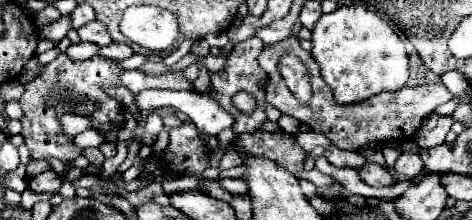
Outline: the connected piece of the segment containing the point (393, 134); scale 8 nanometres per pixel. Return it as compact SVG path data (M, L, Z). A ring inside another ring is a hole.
M296 37L278 41L276 45L264 45L260 57L258 57L260 67L266 71L268 75L268 83L266 83L266 103L276 107L280 113L292 115L296 117L302 125L308 125L314 131L324 133L338 149L348 149L348 151L356 151L368 145L376 145L376 143L386 143L386 141L410 141L414 139L416 131L420 129L422 121L434 113L434 109L446 101L452 99L452 95L448 93L448 89L442 83L428 83L428 85L418 85L418 87L402 87L398 91L386 91L386 93L378 93L366 101L358 101L358 103L346 103L340 105L336 103L336 99L332 97L332 89L322 81L320 71L318 71L318 63L314 61L310 51L304 51L298 43ZM284 53L292 53L298 59L302 59L308 65L308 71L312 75L312 99L308 103L300 103L284 85L280 73L278 73L278 61Z

